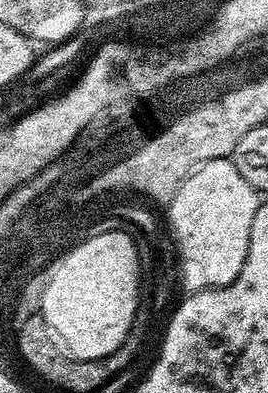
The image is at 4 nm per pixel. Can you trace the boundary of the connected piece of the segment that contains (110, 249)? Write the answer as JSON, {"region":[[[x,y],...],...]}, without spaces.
{"region":[[[120,230],[95,235],[68,249],[50,268],[52,274],[45,286],[41,316],[49,323],[52,333],[63,342],[66,352],[78,360],[100,360],[117,351],[129,335],[131,321],[138,311],[141,274],[133,239]]]}

